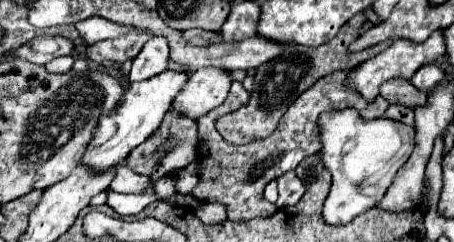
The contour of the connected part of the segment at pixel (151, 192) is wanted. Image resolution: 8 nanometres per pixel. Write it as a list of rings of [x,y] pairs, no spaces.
[[[153,183],[143,193],[133,193],[133,195],[123,195],[107,189],[107,205],[119,215],[137,215],[153,201],[159,201]]]

